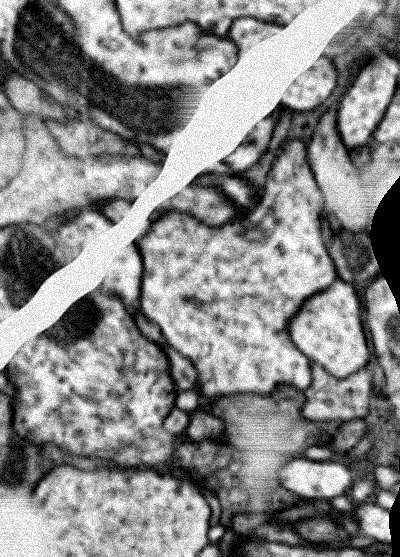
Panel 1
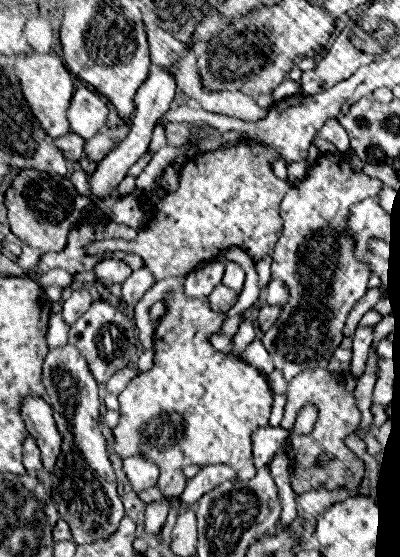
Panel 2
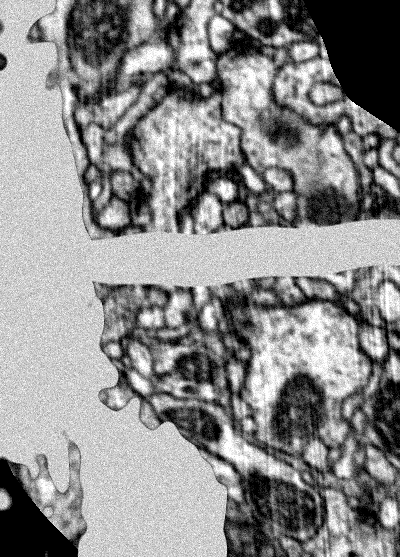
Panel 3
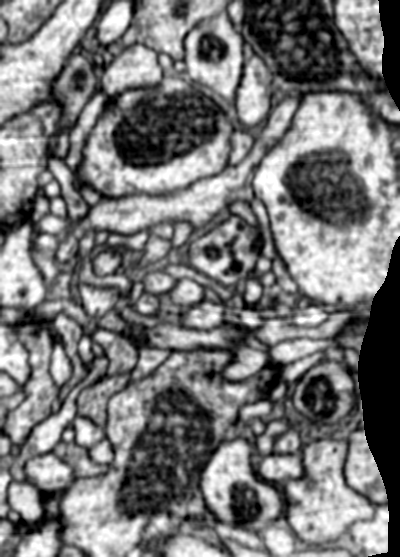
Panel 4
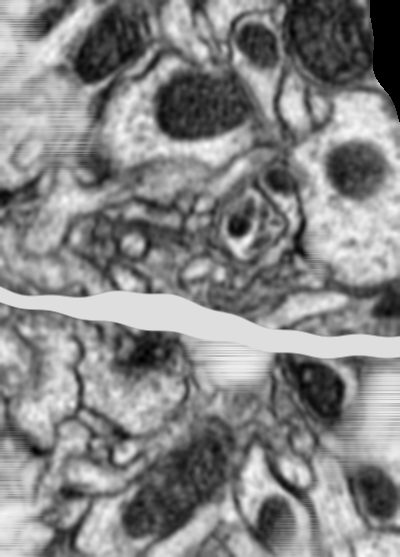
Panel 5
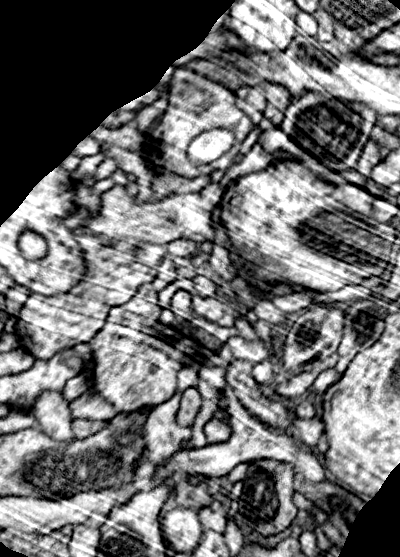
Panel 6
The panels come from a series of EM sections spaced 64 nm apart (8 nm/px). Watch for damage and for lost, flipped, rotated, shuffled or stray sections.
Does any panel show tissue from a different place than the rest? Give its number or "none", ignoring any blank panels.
1

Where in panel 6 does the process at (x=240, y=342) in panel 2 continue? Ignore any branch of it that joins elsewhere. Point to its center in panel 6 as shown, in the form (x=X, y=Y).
(x=219, y=261)

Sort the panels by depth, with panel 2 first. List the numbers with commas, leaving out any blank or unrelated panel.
2, 3, 6, 5, 4

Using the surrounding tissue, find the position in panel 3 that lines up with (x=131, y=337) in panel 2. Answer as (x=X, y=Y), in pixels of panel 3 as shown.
(x=213, y=352)

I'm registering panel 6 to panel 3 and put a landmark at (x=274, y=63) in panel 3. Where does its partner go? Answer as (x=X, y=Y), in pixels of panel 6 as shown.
(x=21, y=299)

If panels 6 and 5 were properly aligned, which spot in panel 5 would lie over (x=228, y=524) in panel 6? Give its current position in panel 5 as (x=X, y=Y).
(x=313, y=428)

